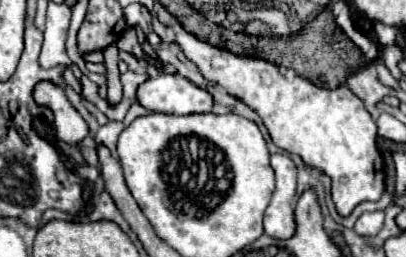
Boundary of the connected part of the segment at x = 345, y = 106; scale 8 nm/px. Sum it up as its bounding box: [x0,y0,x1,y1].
[173,24,385,216]

